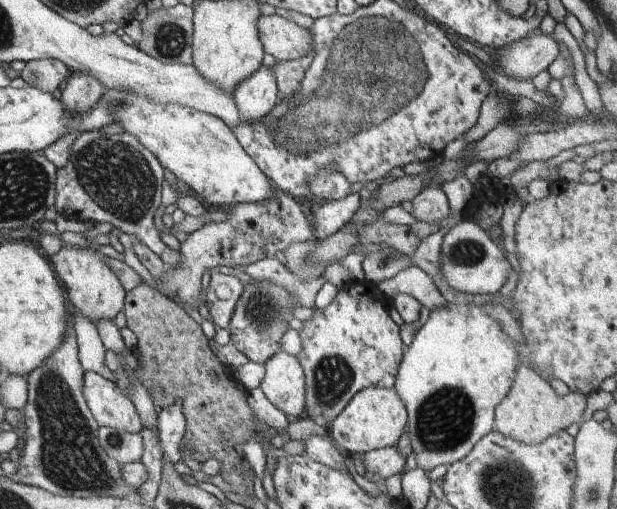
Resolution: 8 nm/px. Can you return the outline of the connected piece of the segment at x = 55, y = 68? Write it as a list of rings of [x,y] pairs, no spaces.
[[[58,59],[28,61],[20,77],[27,85],[47,93],[58,93],[58,86],[68,77],[68,67]]]

